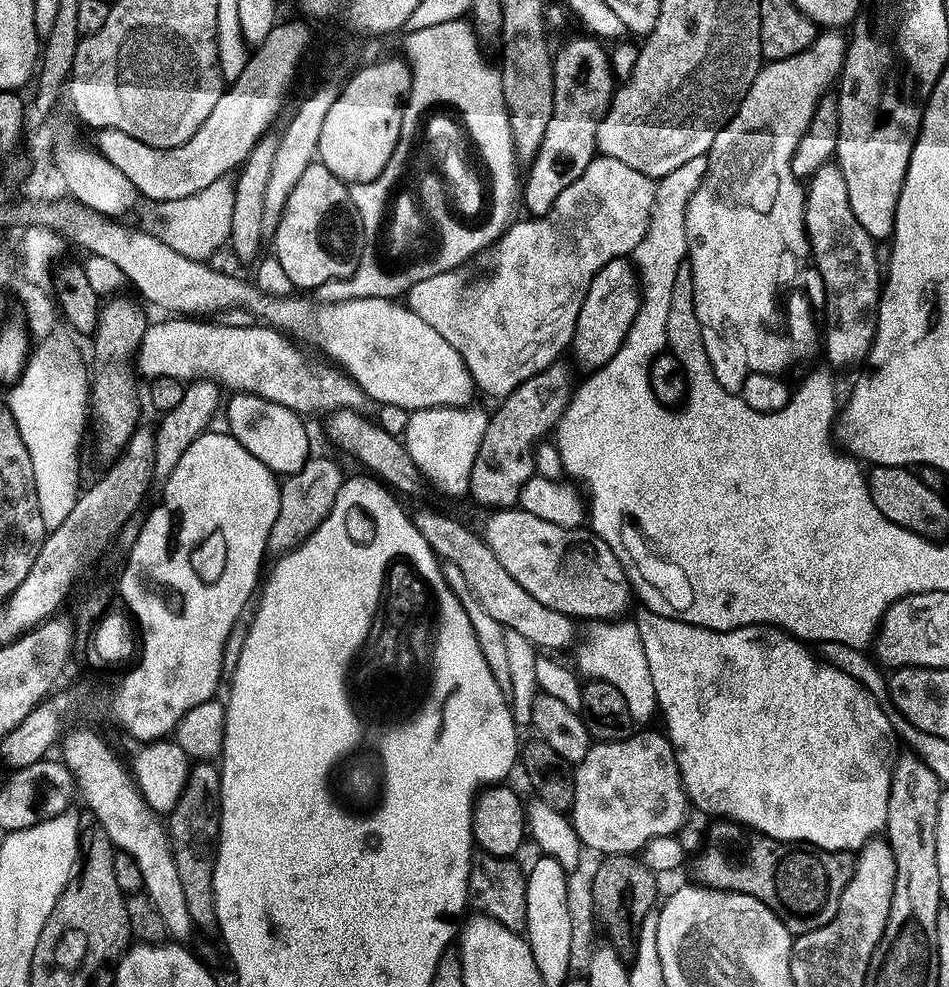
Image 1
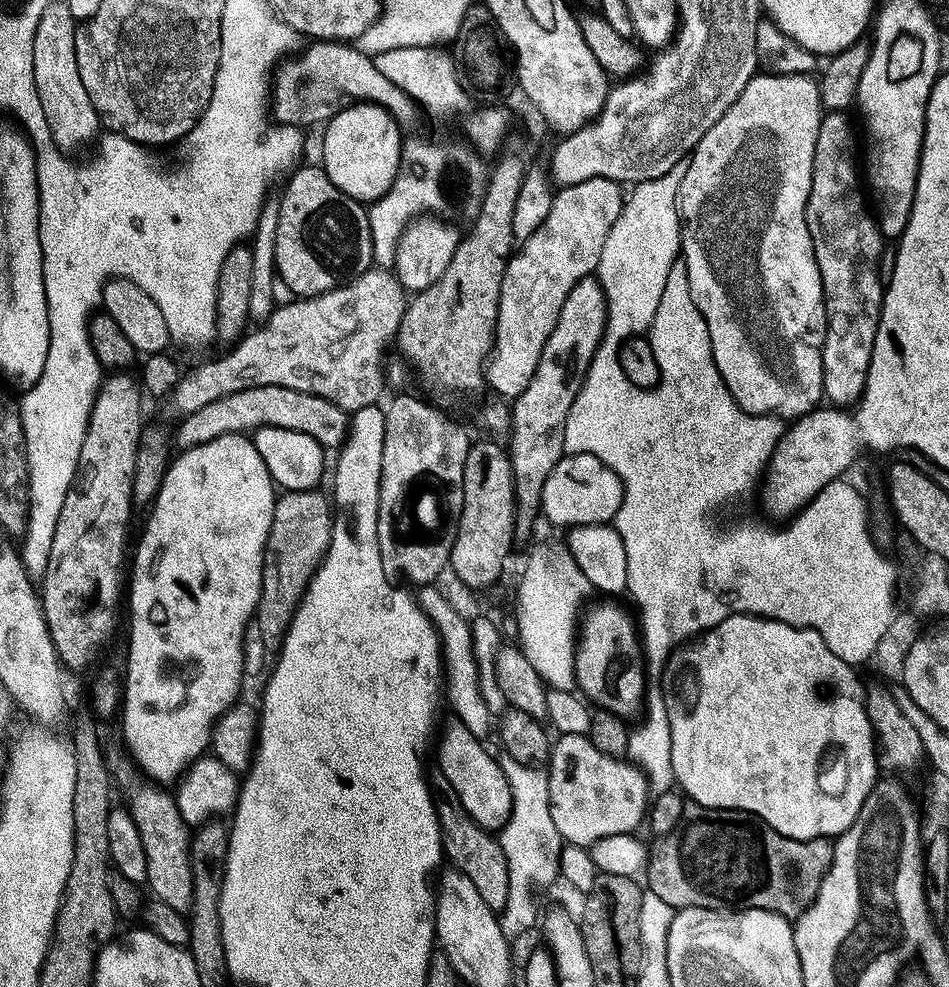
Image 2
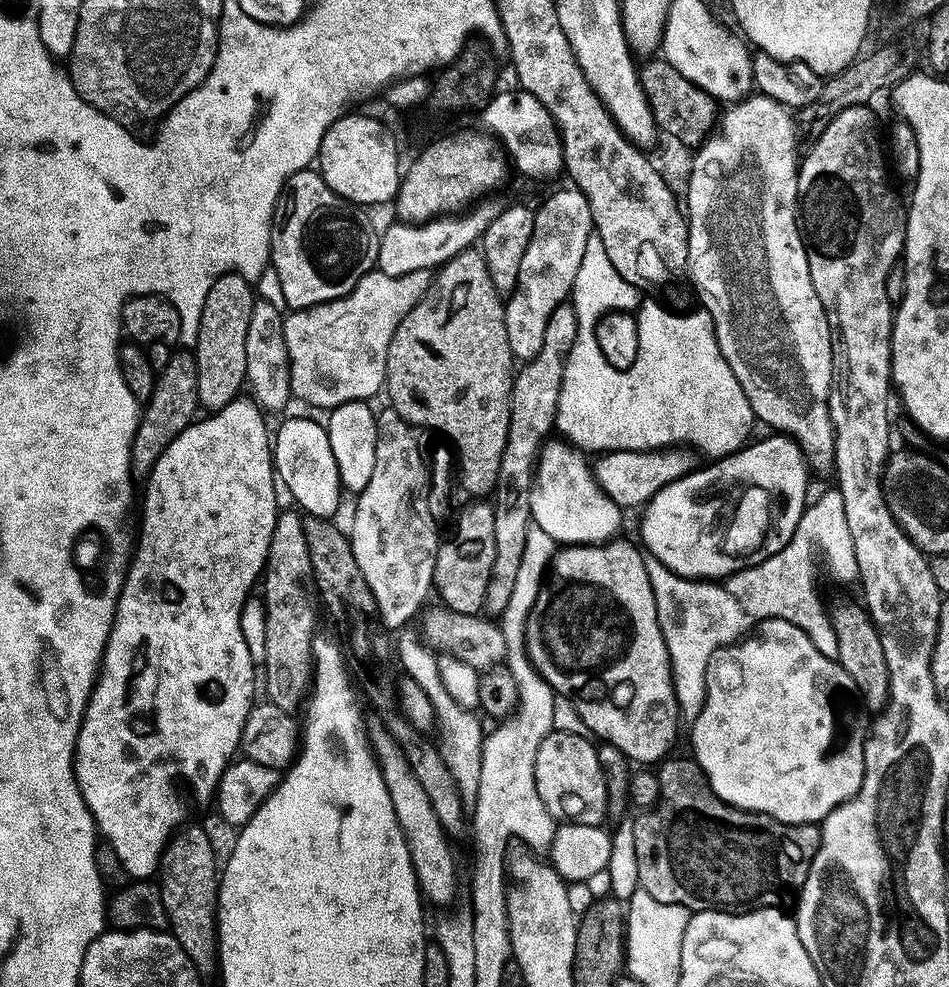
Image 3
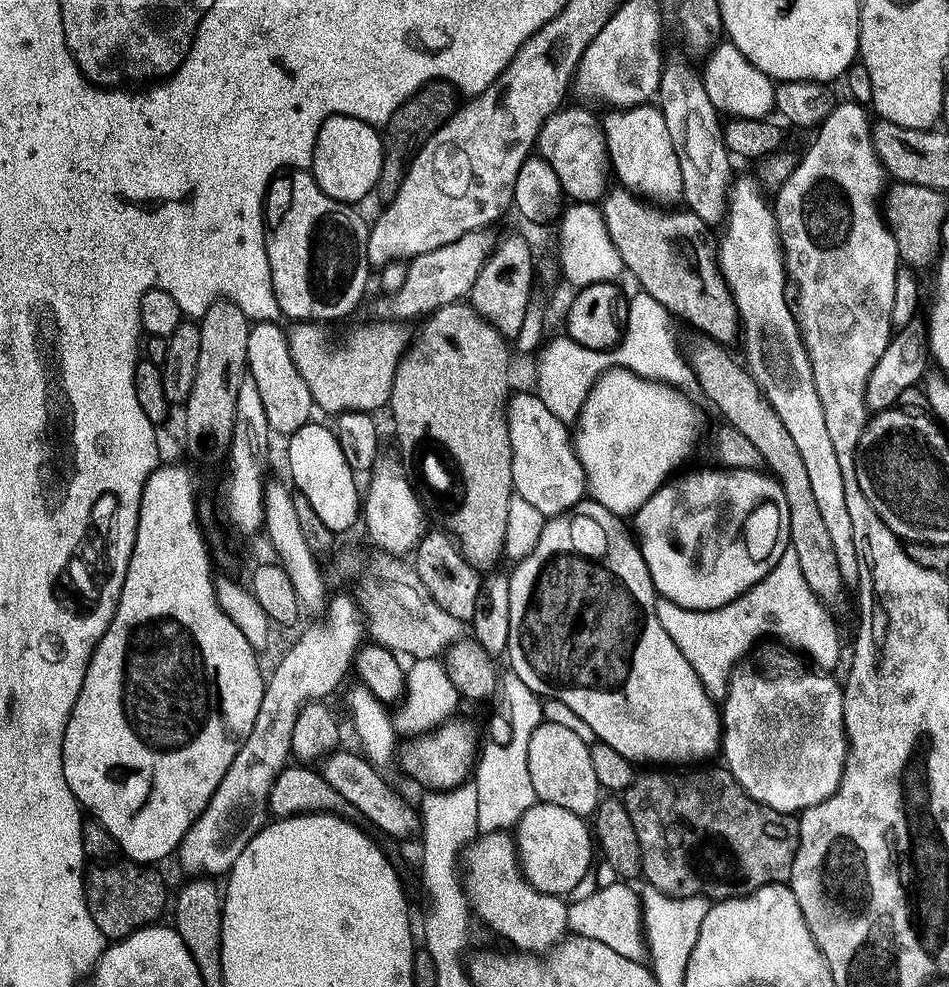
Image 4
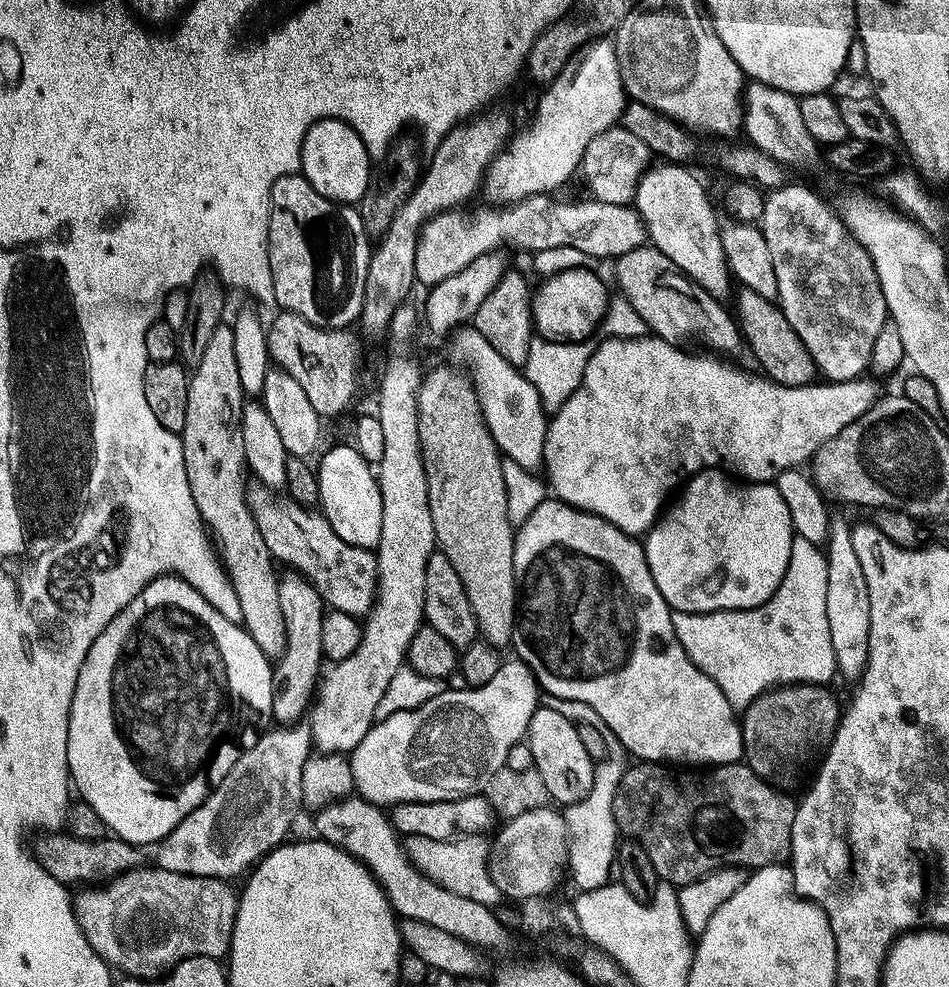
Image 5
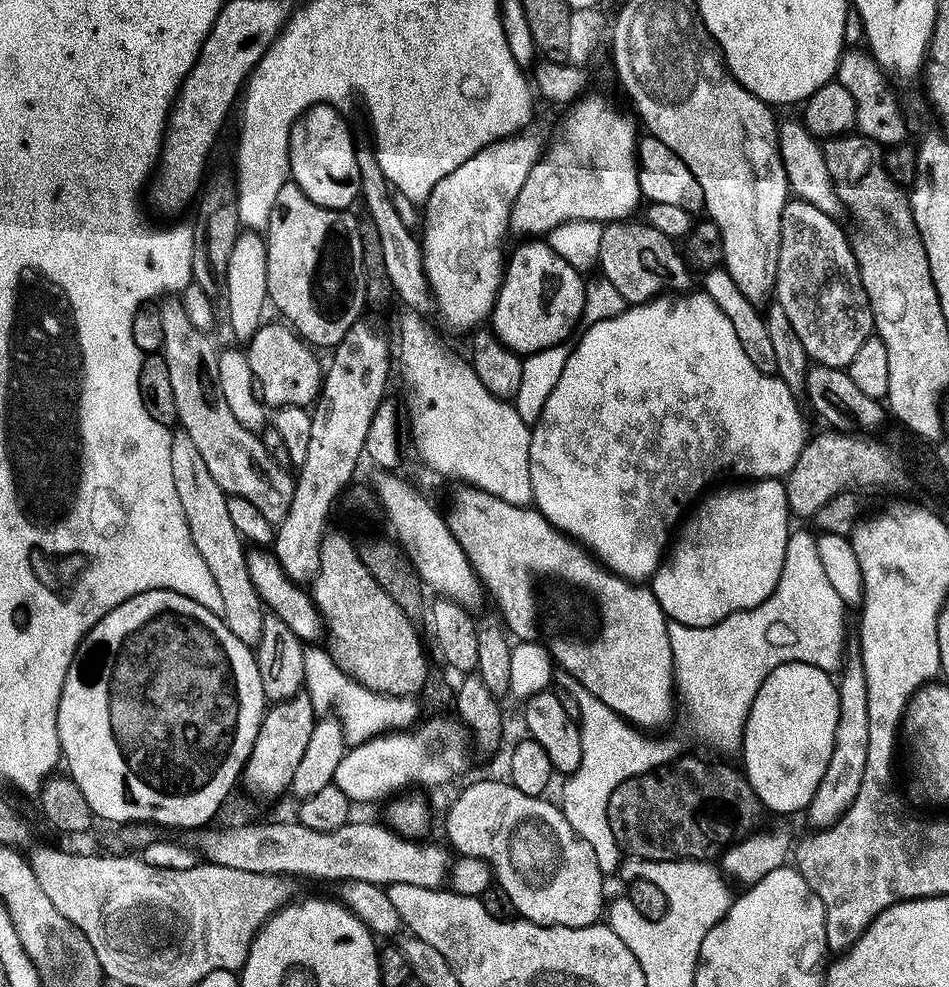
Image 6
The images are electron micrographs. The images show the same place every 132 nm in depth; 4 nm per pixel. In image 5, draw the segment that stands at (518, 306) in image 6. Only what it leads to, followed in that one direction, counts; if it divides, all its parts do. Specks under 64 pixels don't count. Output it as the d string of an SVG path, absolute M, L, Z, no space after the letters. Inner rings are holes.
M587 267L571 268L566 272L559 272L553 276L547 277L543 281L544 284L540 289L531 293L532 297L532 323L534 332L539 339L554 344L578 344L589 339L595 328L599 329L604 322L604 316L608 313L608 301L610 299L610 291L595 276L594 273L588 272Z

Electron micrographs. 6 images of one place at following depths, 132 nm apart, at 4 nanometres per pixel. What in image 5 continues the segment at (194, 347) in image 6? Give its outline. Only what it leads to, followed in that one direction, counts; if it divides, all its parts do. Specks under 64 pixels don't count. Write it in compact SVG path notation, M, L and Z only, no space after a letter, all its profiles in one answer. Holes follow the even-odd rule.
M256 486L248 492L248 505L252 511L254 522L258 526L258 534L262 534L262 542L266 542L266 550L270 550L273 561L289 564L289 569L295 570L318 590L321 600L329 609L345 612L357 618L367 617L371 612L376 598L376 553L375 551L352 546L338 538L331 529L330 522L320 510L305 510L293 502L279 504L277 493L263 486Z

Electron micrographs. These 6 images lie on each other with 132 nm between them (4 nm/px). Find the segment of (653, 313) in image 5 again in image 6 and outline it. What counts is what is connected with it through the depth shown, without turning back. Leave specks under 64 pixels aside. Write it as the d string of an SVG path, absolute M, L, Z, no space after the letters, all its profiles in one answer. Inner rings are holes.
M616 222L604 228L602 242L600 243L599 271L610 282L614 282L614 290L622 294L622 298L629 305L644 304L647 300L655 300L656 297L665 294L683 294L693 287L692 276L676 249L677 241L673 237L662 234L662 230L654 230L647 226L631 228L631 223Z

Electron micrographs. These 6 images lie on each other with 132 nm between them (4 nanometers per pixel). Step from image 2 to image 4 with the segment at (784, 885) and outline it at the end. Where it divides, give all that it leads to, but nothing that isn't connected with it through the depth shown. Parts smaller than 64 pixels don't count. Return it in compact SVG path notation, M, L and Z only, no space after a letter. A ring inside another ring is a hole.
M719 767L705 776L692 772L696 770L644 770L622 793L638 834L643 879L662 894L674 898L704 896L709 902L719 902L748 896L762 886L791 881L800 841L799 819L750 798L727 767Z

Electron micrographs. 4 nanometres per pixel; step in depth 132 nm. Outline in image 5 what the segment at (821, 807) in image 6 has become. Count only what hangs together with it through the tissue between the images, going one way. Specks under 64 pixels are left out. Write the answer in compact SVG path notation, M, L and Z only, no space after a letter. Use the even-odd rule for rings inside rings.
M833 519L828 526L826 541L828 573L826 574L826 618L830 622L830 646L834 646L839 679L855 685L868 665L870 654L870 598L866 578L854 554L852 528L844 520Z

